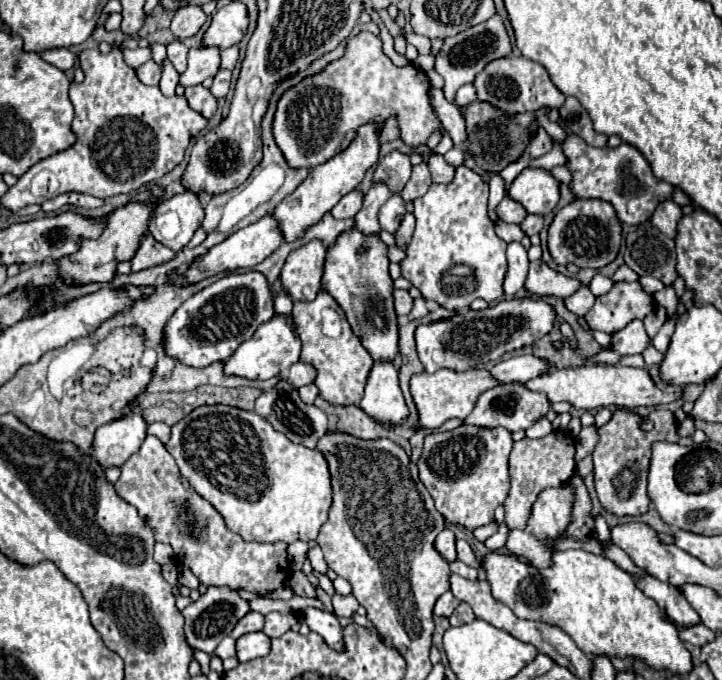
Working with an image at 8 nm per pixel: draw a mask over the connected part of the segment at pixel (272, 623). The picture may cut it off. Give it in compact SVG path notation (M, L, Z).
M268 613L266 615L266 625L264 625L262 631L268 637L280 637L292 627L292 619L294 619L294 623L298 621L296 615L292 617L292 615L282 615L282 613Z

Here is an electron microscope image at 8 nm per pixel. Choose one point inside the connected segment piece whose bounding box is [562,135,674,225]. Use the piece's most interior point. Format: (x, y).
(622, 176)

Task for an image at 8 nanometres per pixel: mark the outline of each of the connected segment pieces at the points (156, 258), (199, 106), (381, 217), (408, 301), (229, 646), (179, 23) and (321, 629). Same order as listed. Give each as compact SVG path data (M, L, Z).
M146 235L146 239L140 243L138 253L134 255L132 263L132 271L142 271L142 269L150 269L162 263L168 263L176 253L168 247L164 247L162 243L158 243L152 235Z
M202 85L196 87L188 87L186 89L186 99L190 103L190 107L198 113L202 113L206 119L210 119L216 113L216 97Z
M394 193L382 207L380 207L380 213L378 213L378 221L380 221L380 229L382 231L388 231L388 233L396 233L402 219L406 215L406 207L404 207L404 201L398 193Z
M396 289L396 291L394 291L394 305L396 305L396 313L398 313L398 315L408 315L408 313L412 311L414 299L410 297L408 291Z
M224 637L222 643L216 649L216 655L220 655L220 659L228 659L228 657L236 657L236 641L232 637Z
M186 5L182 9L178 9L174 13L174 19L172 19L172 25L170 25L170 31L176 39L188 39L192 35L198 33L198 29L206 23L206 13L202 11L202 7L196 7L196 5Z
M306 607L300 611L302 615L302 621L316 633L320 633L326 643L332 647L332 649L342 649L344 641L342 641L342 627L336 619L336 615L332 613L326 613L326 611L320 611L316 607Z

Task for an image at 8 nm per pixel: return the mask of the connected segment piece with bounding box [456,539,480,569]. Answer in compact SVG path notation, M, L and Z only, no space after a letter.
M458 539L456 541L456 551L458 551L458 559L460 561L464 561L466 565L470 565L470 567L480 567L478 563L476 563L476 555L474 555L474 551L470 549L470 545L464 541L464 539Z

